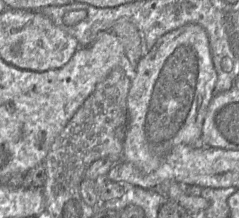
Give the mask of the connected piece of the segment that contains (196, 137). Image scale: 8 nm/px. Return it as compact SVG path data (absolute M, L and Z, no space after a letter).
M186 24L171 32L161 36L150 50L143 55L138 61L132 75L131 84L127 96L127 130L123 142L122 159L125 162L131 163L144 172L151 172L159 167L165 157L179 145L205 146L201 144L202 129L205 116L209 104L214 96L214 87L217 82L217 72L214 68L211 49L209 45L208 34L205 29L198 24Z

